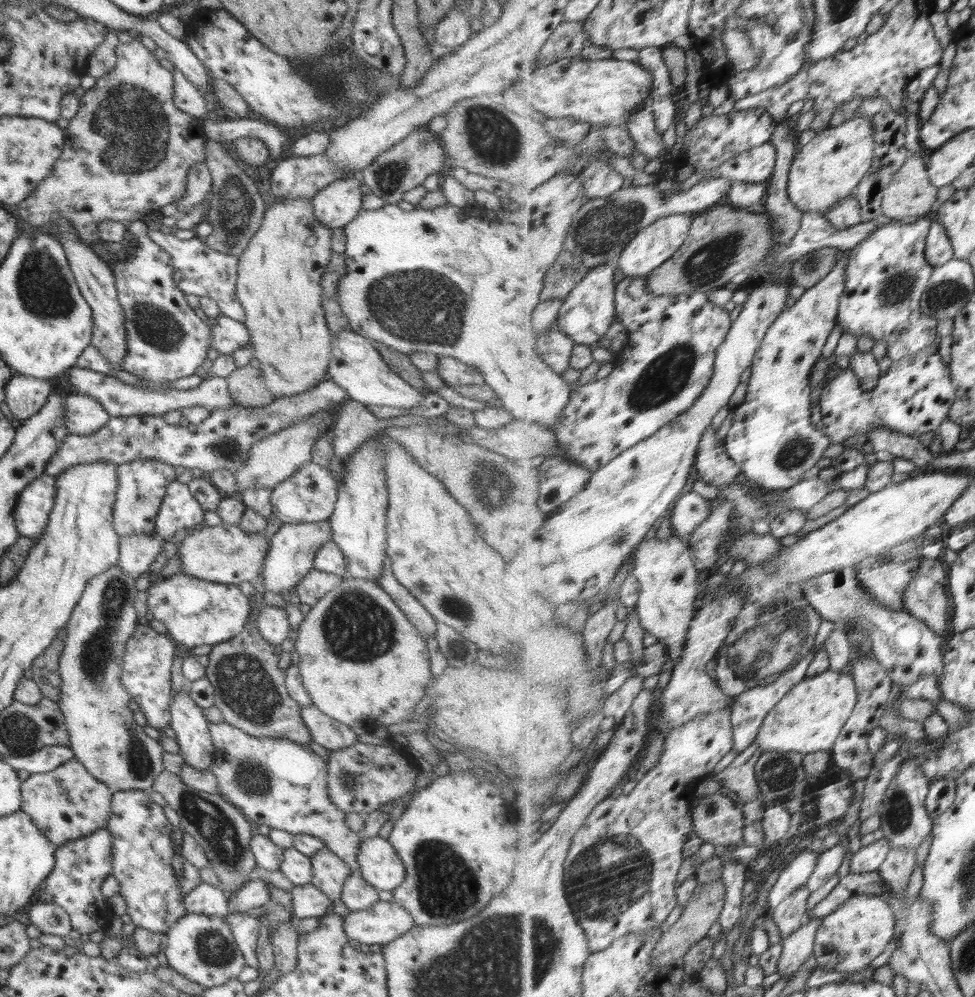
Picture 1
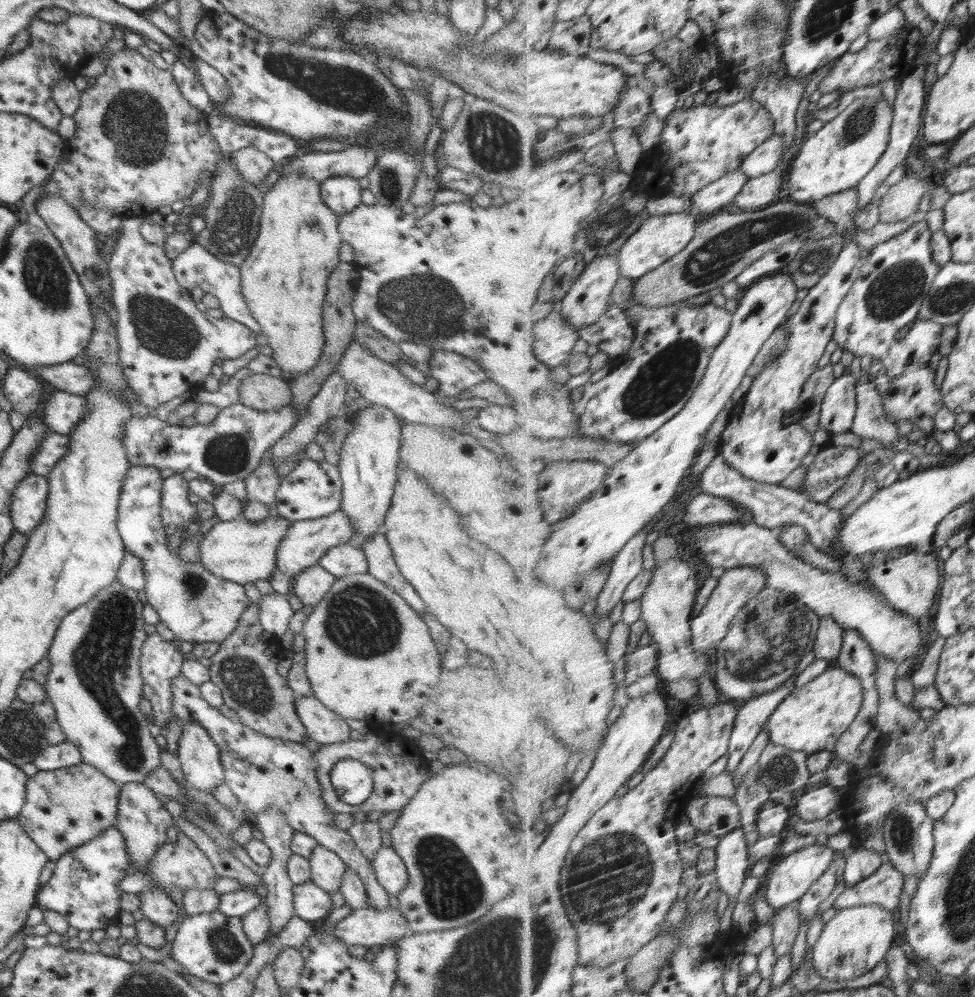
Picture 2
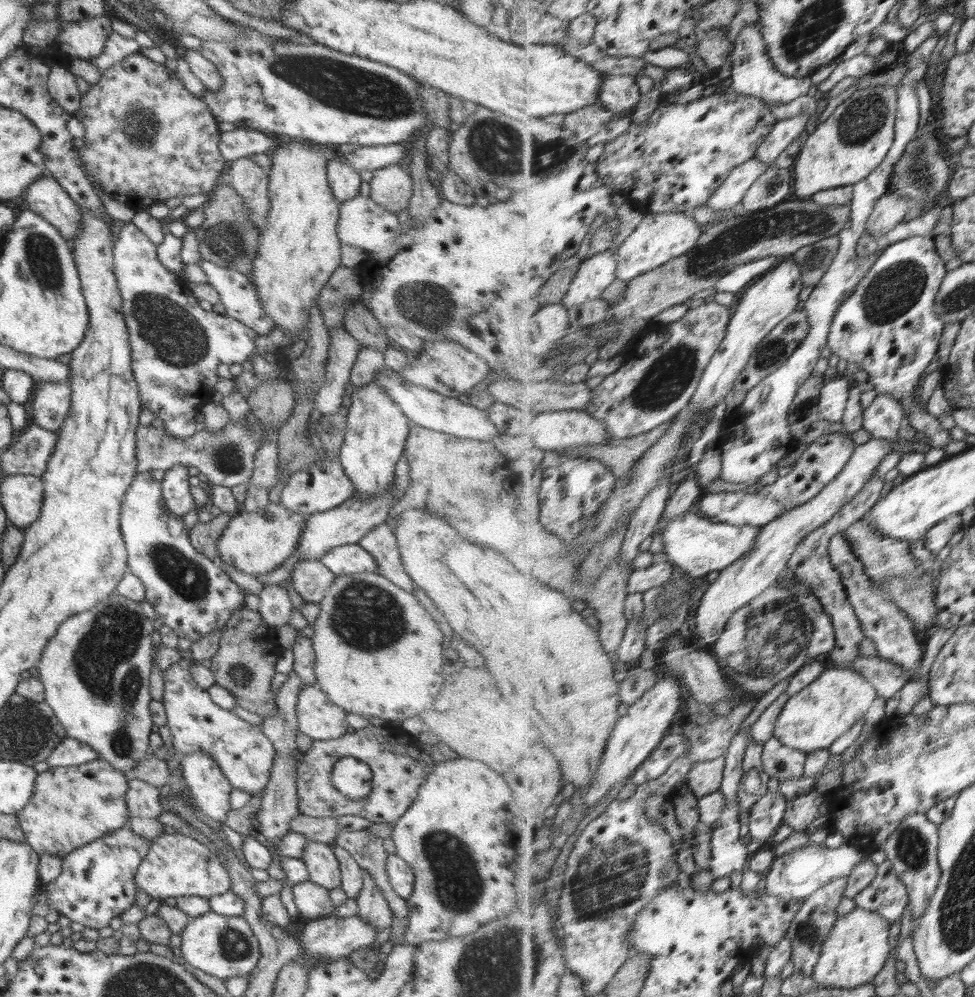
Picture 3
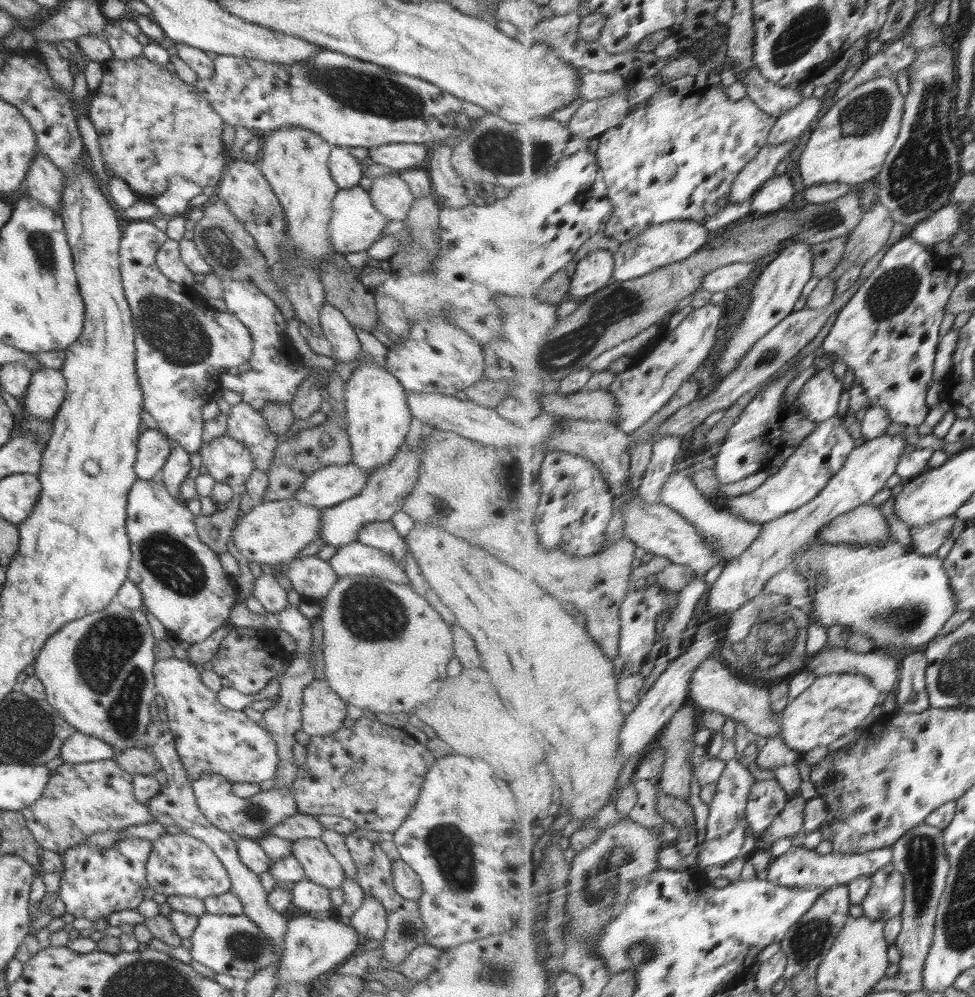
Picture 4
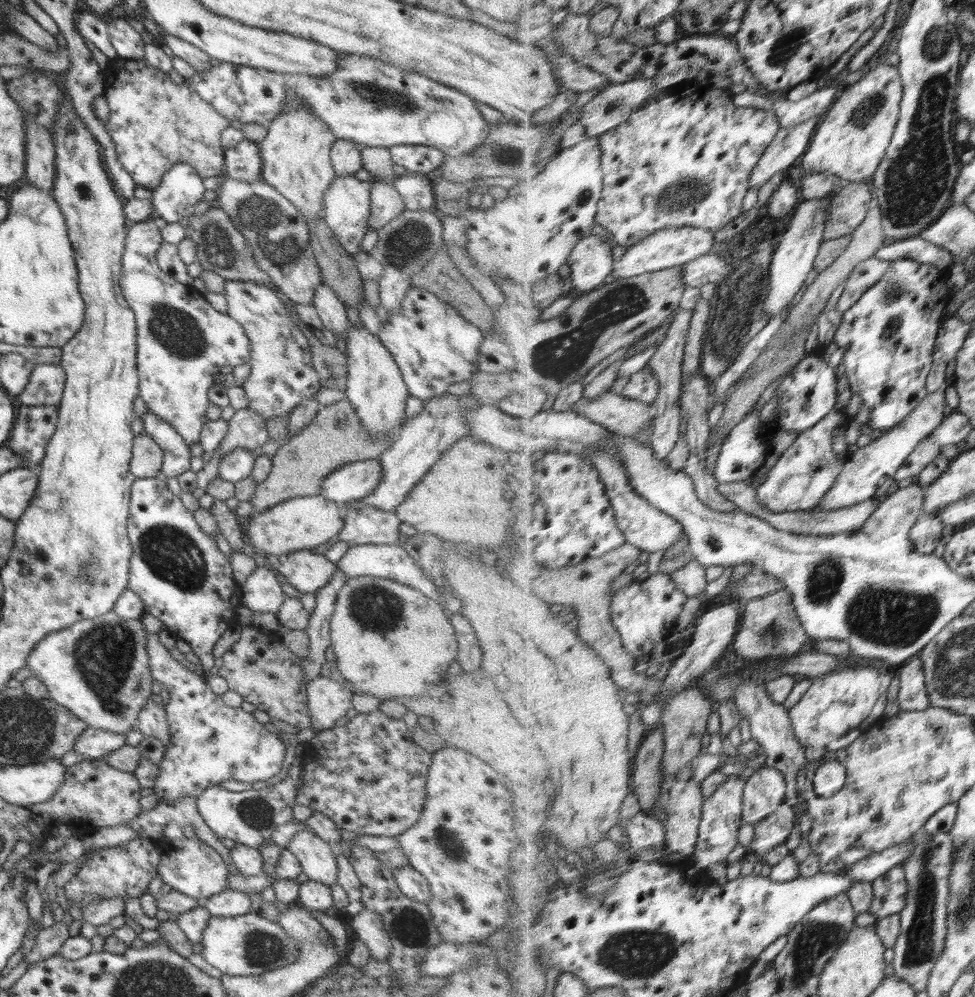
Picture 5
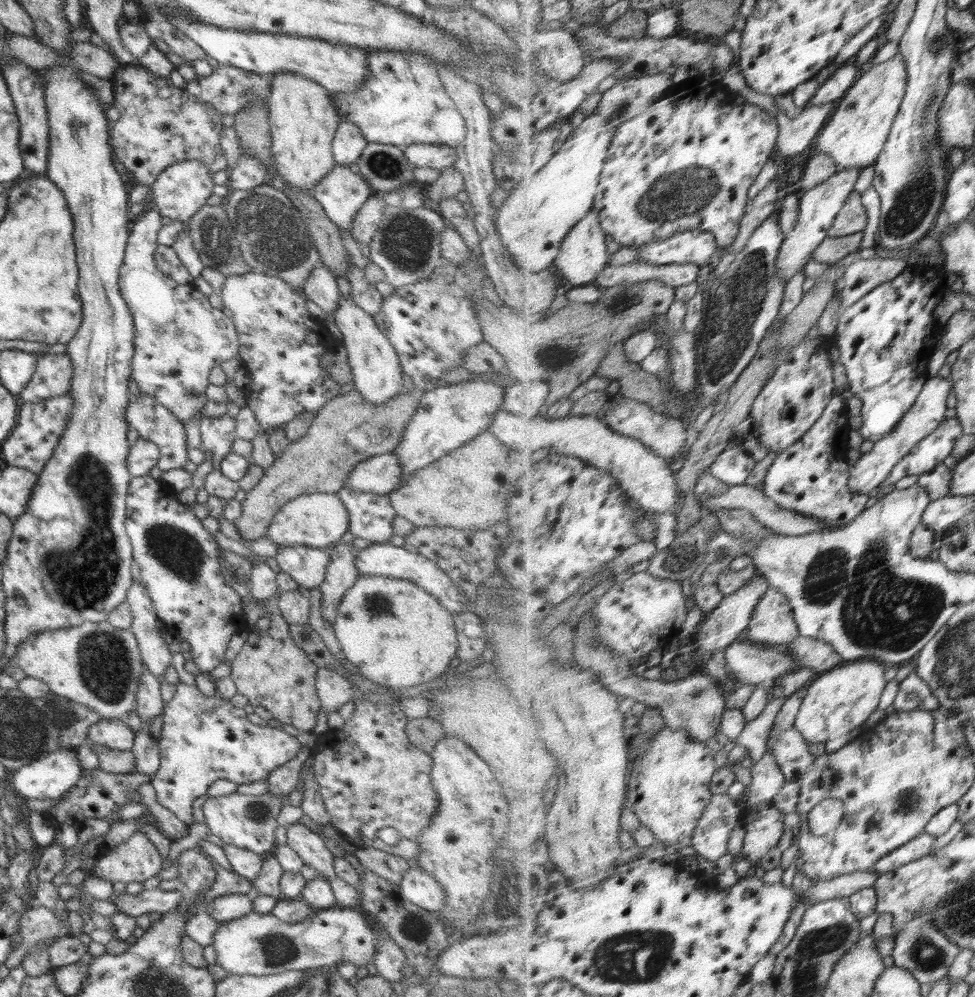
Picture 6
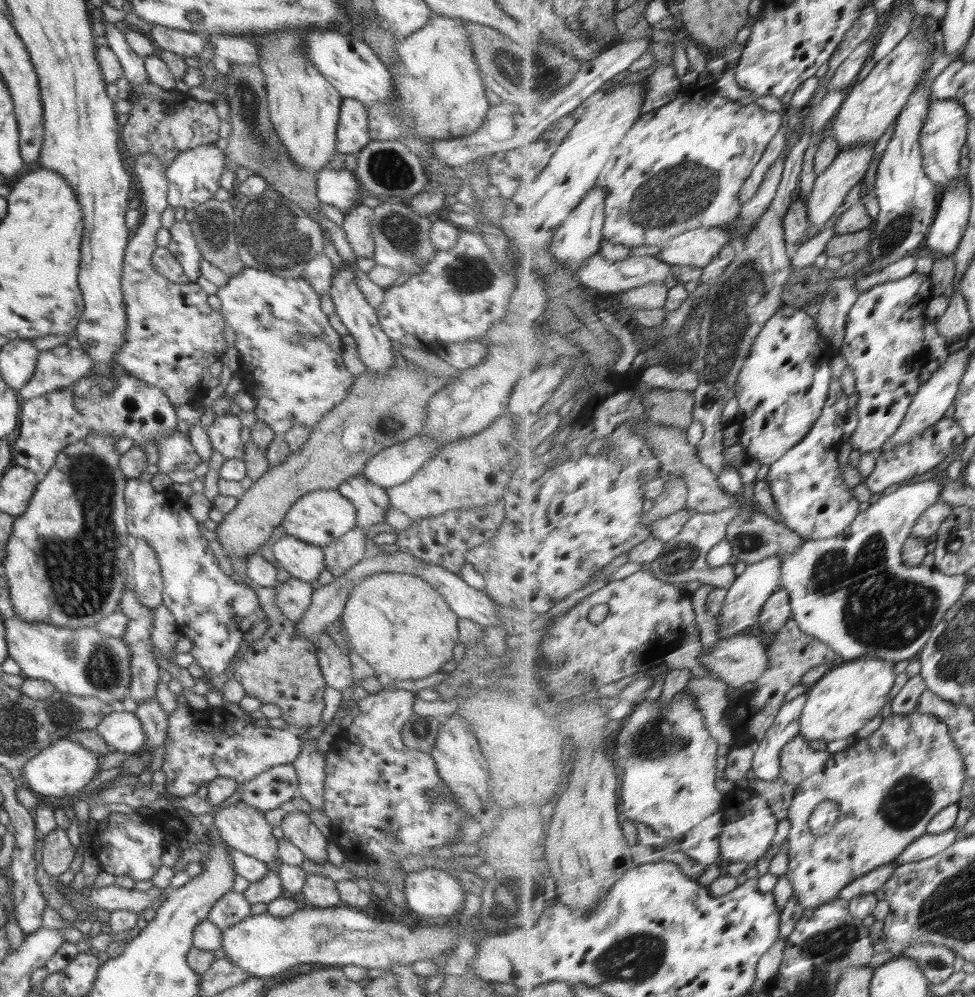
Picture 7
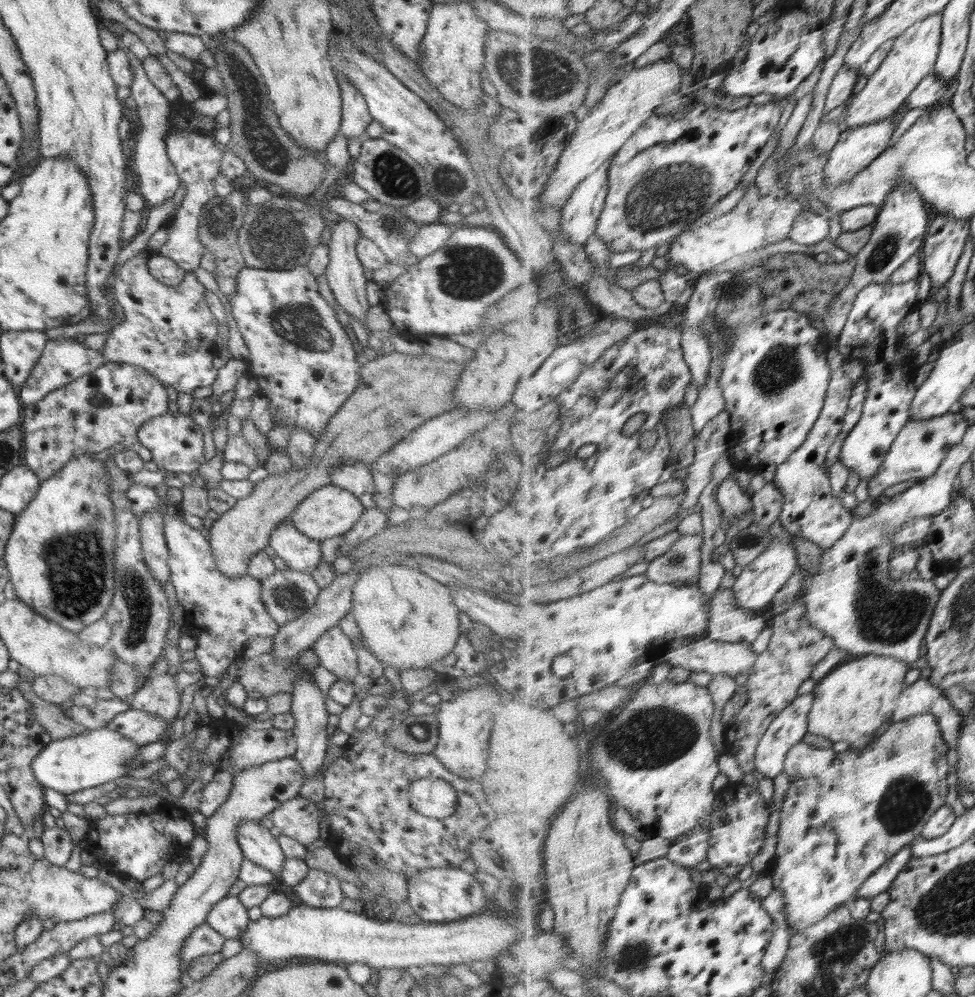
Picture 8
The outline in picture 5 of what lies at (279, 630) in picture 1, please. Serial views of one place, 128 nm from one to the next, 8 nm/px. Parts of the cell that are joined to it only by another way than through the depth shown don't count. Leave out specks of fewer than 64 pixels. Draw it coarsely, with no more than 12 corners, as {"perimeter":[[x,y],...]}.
{"perimeter":[[269,565],[240,586],[249,612],[273,613],[286,595]]}

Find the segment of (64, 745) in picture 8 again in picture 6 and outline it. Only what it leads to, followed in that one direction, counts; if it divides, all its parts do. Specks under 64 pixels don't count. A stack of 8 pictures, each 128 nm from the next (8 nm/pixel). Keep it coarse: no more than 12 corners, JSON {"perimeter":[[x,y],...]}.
{"perimeter":[[72,749],[17,768],[10,788],[32,800],[60,799],[83,775]]}

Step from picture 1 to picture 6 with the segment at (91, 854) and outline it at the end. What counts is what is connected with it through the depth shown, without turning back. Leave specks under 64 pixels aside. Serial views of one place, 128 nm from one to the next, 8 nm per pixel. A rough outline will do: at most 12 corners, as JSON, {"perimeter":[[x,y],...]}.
{"perimeter":[[136,830],[96,858],[92,877],[112,884],[144,883],[162,860]]}

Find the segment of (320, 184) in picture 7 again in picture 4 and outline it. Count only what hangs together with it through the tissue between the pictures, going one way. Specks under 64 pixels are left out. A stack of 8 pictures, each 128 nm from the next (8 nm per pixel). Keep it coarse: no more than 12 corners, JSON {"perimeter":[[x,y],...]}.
{"perimeter":[[362,186],[333,198],[334,251],[362,252],[388,220]]}

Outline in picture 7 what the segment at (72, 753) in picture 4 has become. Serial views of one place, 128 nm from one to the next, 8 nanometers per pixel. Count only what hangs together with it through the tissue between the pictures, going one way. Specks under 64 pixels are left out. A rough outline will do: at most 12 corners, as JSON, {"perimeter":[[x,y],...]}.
{"perimeter":[[120,708],[96,732],[113,750],[140,752],[146,734],[136,713]]}

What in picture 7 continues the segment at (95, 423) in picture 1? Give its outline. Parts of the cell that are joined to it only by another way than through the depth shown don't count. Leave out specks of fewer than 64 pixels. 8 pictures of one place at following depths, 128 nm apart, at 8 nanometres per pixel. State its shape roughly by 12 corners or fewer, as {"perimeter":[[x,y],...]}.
{"perimeter":[[60,345],[37,356],[25,400],[74,386],[91,370],[86,351]]}

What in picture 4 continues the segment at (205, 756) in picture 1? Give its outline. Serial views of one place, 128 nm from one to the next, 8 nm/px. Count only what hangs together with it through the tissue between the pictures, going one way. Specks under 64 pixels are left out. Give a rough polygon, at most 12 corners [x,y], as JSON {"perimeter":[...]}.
{"perimeter":[[222,775],[191,781],[216,828],[259,840],[298,812],[290,789],[232,792]]}

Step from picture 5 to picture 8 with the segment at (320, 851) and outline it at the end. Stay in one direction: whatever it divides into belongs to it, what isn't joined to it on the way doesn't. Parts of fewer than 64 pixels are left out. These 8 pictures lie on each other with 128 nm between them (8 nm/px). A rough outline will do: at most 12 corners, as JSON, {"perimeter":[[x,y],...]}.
{"perimeter":[[300,794],[270,815],[306,848],[320,836],[317,803]]}

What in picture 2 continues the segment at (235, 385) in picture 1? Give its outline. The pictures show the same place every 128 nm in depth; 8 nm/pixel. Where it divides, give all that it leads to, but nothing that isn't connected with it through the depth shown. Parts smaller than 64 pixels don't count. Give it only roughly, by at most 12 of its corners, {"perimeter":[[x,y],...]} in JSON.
{"perimeter":[[251,371],[240,383],[244,406],[280,410],[292,400],[284,379]]}

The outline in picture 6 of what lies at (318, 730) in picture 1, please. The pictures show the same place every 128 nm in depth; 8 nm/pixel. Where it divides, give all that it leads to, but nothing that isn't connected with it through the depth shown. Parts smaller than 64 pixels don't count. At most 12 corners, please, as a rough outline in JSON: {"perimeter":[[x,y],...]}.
{"perimeter":[[317,668],[316,690],[328,716],[354,700],[350,681]]}

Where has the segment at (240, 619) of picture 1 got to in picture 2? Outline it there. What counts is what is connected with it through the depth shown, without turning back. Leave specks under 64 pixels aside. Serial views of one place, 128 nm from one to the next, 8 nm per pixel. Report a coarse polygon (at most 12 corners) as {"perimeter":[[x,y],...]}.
{"perimeter":[[131,465],[118,532],[176,640],[221,643],[243,585],[168,549],[160,468]]}

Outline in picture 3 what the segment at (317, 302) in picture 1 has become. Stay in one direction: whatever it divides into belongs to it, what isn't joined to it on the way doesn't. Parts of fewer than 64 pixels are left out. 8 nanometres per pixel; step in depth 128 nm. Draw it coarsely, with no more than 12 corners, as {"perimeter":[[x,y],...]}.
{"perimeter":[[318,145],[270,157],[253,278],[275,326],[303,340],[342,265],[339,202]]}

